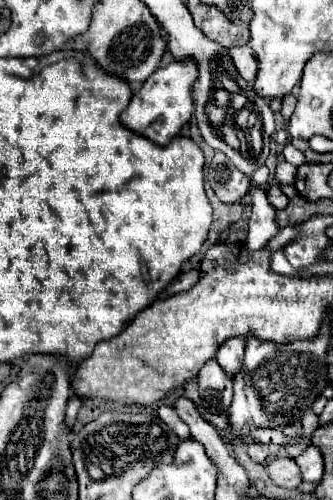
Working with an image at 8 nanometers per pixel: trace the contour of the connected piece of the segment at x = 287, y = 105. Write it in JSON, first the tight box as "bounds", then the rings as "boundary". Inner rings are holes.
{"bounds":[280,92,296,120],"boundary":[[[290,92],[288,96],[284,96],[284,98],[282,98],[282,108],[280,108],[280,114],[284,116],[284,120],[288,120],[288,118],[292,116],[294,108],[296,108],[296,92]]]}

